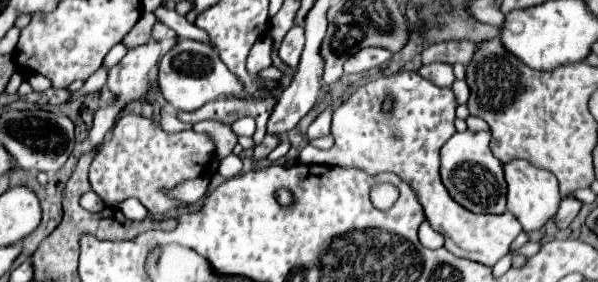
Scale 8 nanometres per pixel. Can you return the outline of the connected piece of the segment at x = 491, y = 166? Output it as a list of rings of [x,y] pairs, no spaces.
[[[456,132],[442,148],[440,176],[450,196],[464,208],[478,214],[502,214],[506,212],[506,182],[504,168],[488,148],[490,132]]]

